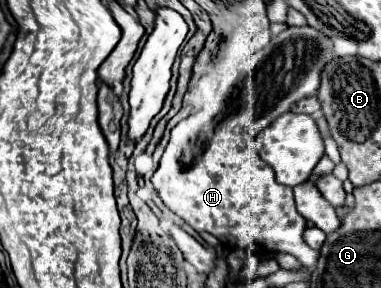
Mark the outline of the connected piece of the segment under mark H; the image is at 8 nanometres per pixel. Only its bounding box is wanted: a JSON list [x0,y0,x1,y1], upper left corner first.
[152,26,334,268]

